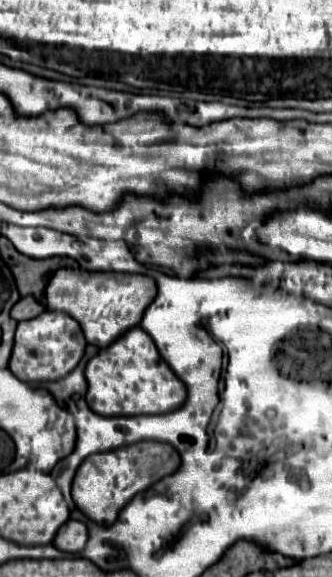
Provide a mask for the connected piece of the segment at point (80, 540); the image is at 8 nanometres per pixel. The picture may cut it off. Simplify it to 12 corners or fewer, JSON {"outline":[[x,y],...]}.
{"outline":[[66,521],[54,547],[80,553],[88,543],[82,521]]}

